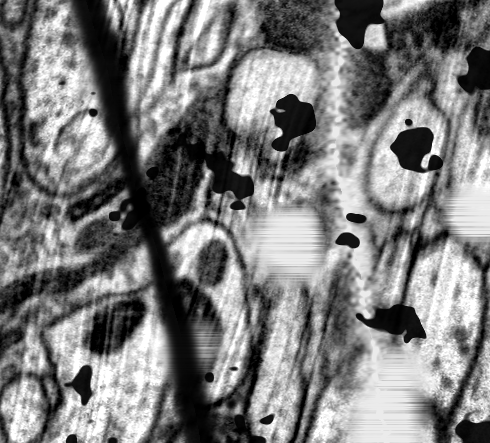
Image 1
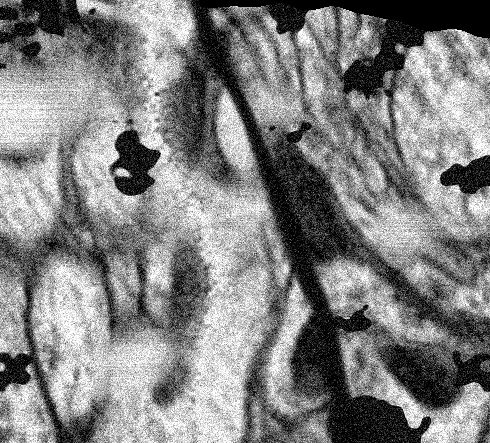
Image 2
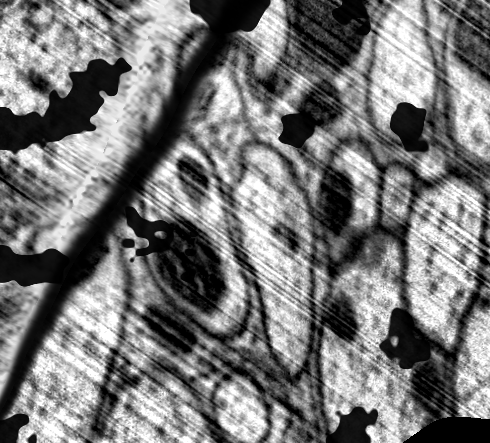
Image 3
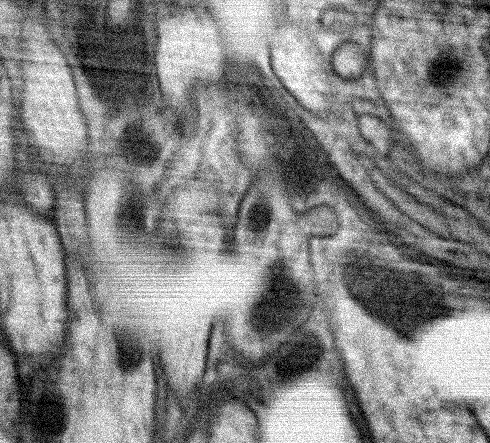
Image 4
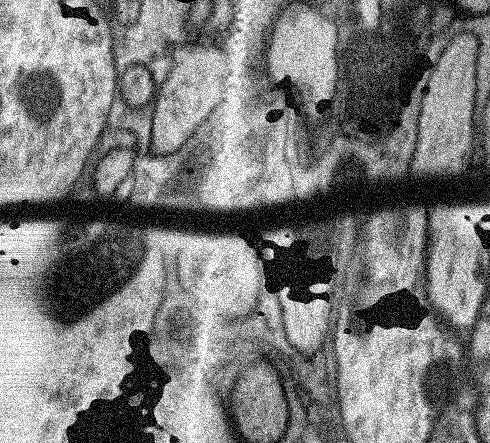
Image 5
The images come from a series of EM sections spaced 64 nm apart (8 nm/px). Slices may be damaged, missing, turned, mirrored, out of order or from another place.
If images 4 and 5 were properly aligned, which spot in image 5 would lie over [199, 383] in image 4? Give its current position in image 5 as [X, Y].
[290, 352]

